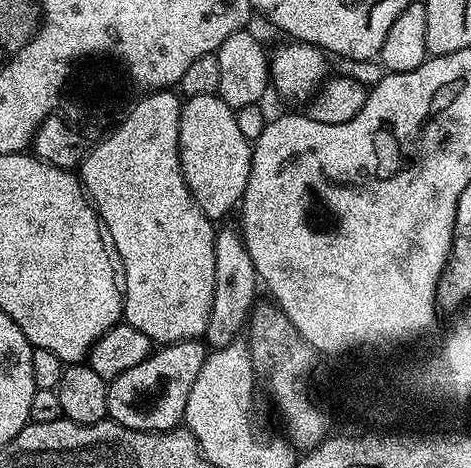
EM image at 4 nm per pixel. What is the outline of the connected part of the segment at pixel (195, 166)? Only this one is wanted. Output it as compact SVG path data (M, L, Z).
M219 95L213 96L188 96L181 104L181 122L179 123L179 161L183 177L189 187L197 206L212 222L219 222L222 216L227 216L231 211L240 207L243 195L249 182L251 169L252 141L241 134L237 127L235 109L230 108Z

